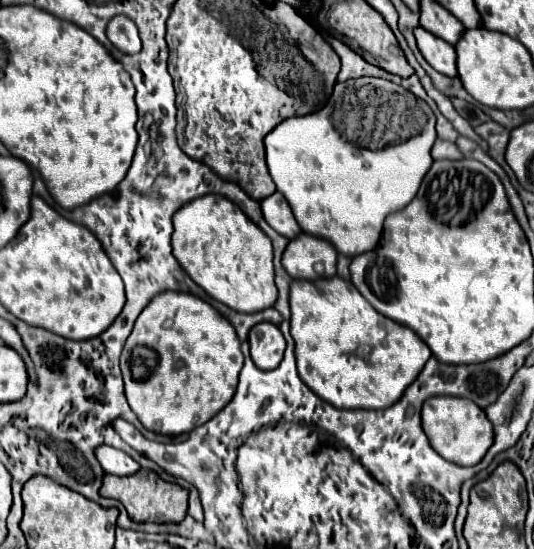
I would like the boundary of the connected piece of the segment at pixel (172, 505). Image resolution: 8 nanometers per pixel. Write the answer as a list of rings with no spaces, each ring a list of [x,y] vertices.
[[[138,470],[136,474],[122,478],[106,474],[100,496],[120,500],[134,522],[182,522],[188,512],[188,492],[178,484],[164,482],[152,470]]]

